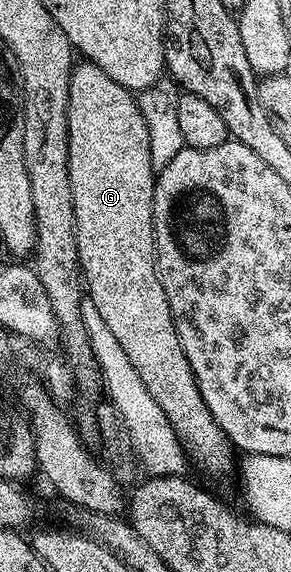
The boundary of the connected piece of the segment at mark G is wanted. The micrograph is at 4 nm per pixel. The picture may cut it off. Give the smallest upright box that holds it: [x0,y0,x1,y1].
[67,63,234,475]

